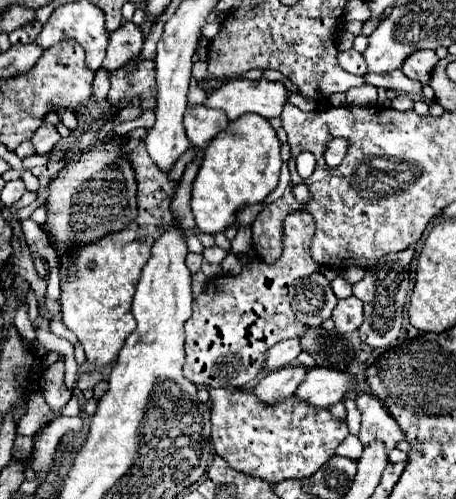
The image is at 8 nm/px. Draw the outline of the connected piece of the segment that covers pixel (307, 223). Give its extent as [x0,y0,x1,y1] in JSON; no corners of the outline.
[184,211,320,387]

